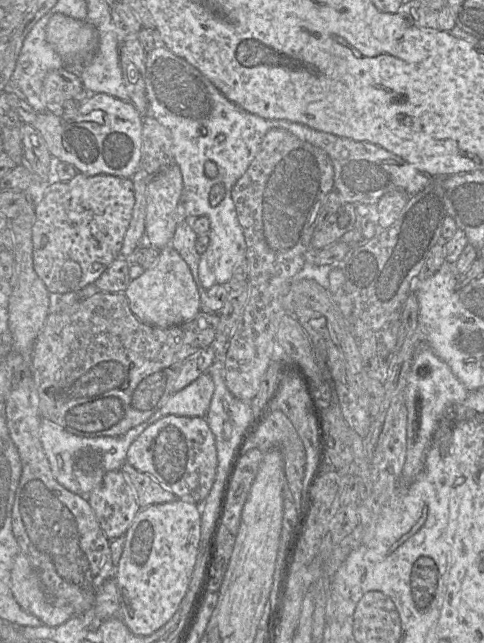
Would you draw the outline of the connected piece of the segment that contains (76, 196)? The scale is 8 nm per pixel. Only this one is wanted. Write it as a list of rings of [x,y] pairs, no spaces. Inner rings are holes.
[[[77,173],[70,181],[44,184],[41,194],[31,195],[35,209],[32,227],[33,267],[51,295],[77,293],[93,284],[120,256],[134,207],[132,180],[107,174],[87,176]]]

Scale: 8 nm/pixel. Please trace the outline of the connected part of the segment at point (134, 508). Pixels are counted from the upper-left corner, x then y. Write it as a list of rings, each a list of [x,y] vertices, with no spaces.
[[[121,470],[107,472],[86,499],[110,541],[123,536],[141,510],[134,490]]]

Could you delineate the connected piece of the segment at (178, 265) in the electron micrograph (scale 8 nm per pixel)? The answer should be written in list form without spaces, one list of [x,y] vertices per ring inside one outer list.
[[[172,245],[160,250],[159,258],[150,270],[130,281],[125,295],[136,318],[158,328],[183,324],[201,311],[199,292],[190,268]]]

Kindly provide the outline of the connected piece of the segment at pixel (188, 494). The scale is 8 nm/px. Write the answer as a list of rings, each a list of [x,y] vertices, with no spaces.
[[[167,415],[134,440],[128,449],[126,462],[149,474],[177,498],[202,504],[213,487],[217,471],[215,438],[203,417]]]

